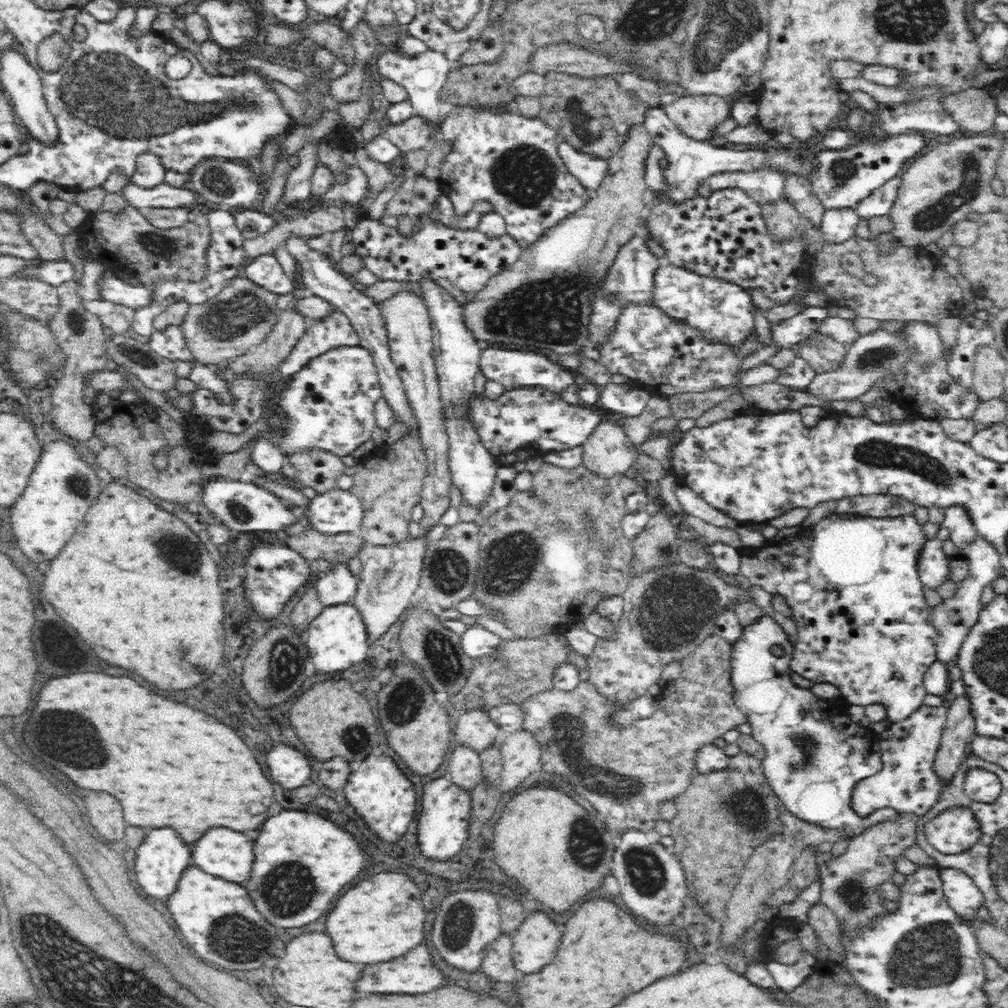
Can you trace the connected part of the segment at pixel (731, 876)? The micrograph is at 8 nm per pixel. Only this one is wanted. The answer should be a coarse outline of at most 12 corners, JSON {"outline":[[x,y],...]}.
{"outline":[[761,760],[699,772],[670,821],[684,876],[723,909],[783,831]]}

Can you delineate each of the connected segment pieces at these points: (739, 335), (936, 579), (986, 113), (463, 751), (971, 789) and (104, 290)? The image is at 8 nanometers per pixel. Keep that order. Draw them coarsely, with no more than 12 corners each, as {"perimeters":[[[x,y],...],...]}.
{"perimeters":[[[669,263],[651,304],[704,344],[756,339],[756,305],[731,280]],[[929,540],[919,562],[920,581],[934,591],[951,580],[956,558]],[[986,88],[942,100],[966,132],[986,134],[999,113]],[[454,743],[447,774],[470,791],[483,782],[474,747]],[[968,770],[964,791],[972,801],[993,804],[1002,792],[995,774]],[[106,267],[102,301],[133,311],[154,304],[154,289],[132,285]]]}

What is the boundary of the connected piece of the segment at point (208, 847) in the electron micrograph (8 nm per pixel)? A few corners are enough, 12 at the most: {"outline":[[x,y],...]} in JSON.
{"outline":[[216,828],[192,862],[241,885],[252,878],[256,834]]}

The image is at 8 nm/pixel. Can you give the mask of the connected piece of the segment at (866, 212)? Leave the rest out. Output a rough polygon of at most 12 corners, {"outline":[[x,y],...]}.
{"outline":[[892,178],[854,208],[860,218],[885,216],[900,178]]}

